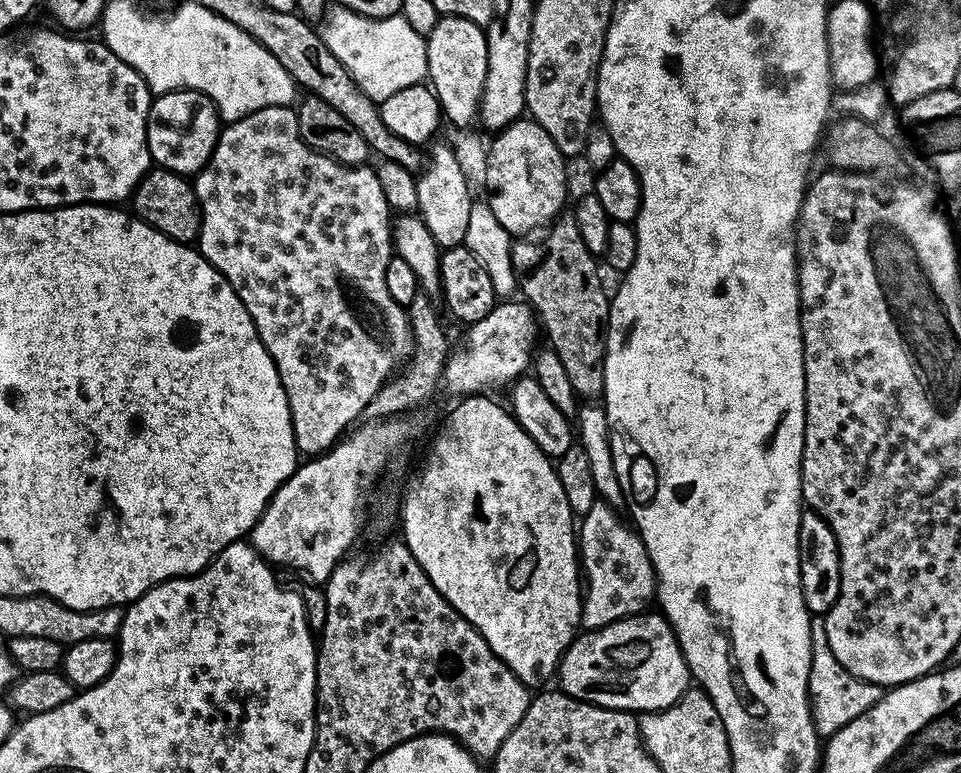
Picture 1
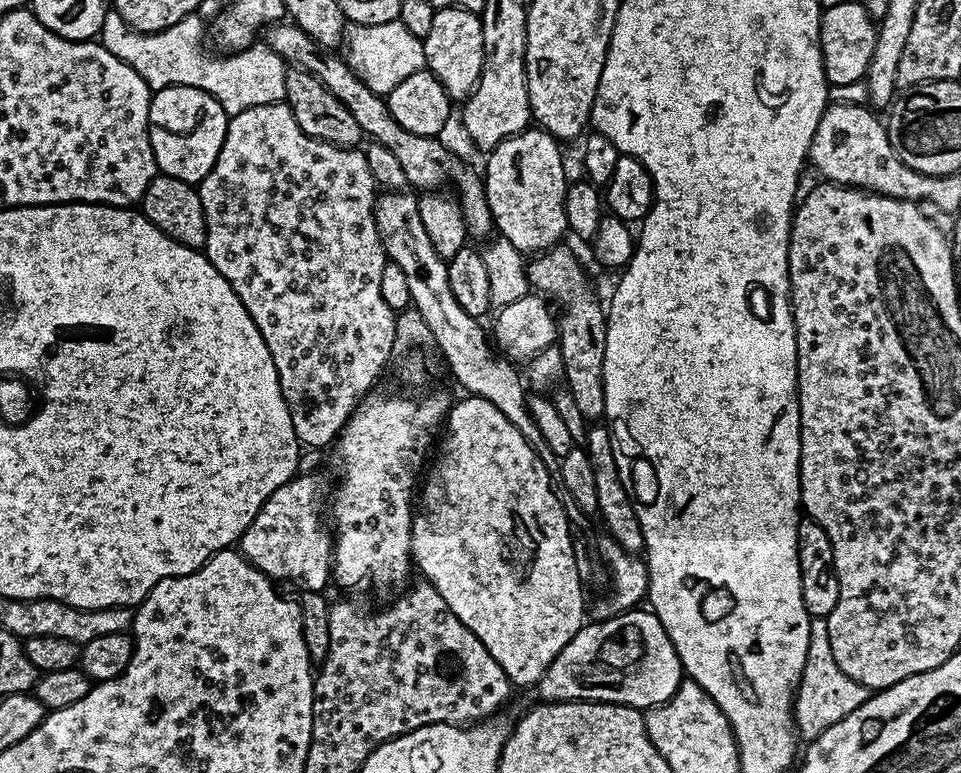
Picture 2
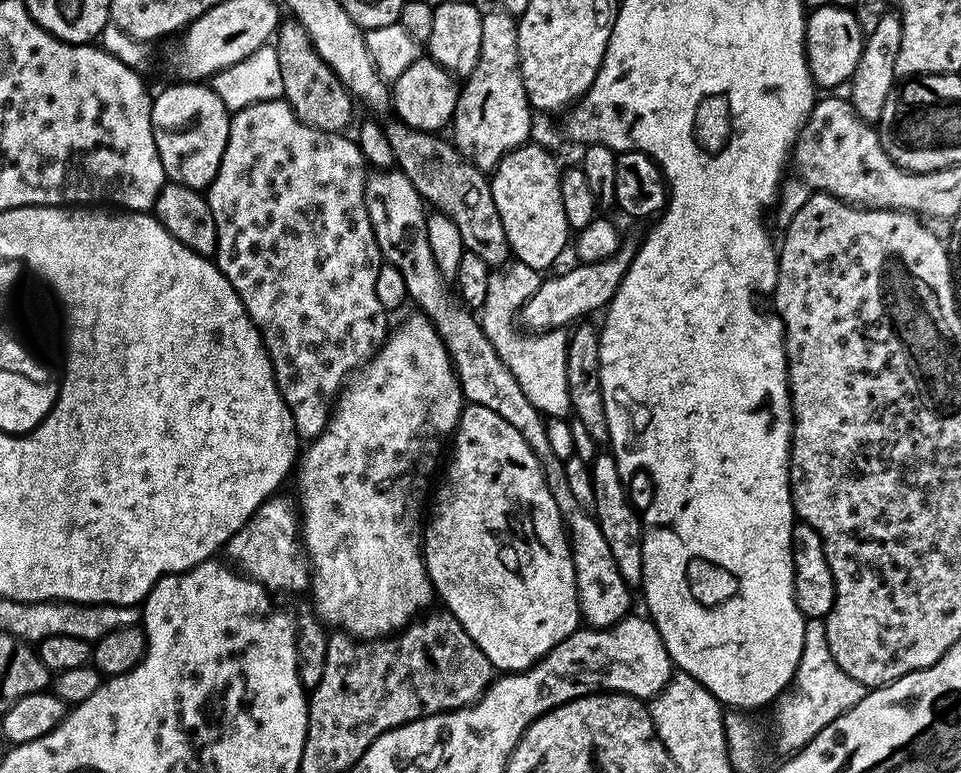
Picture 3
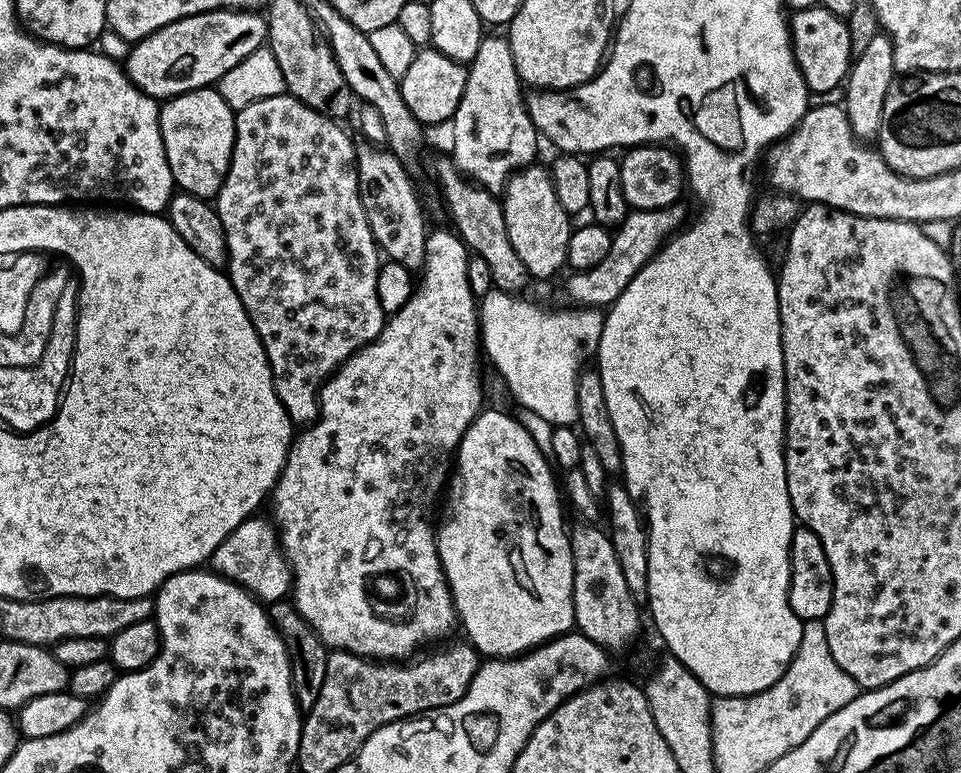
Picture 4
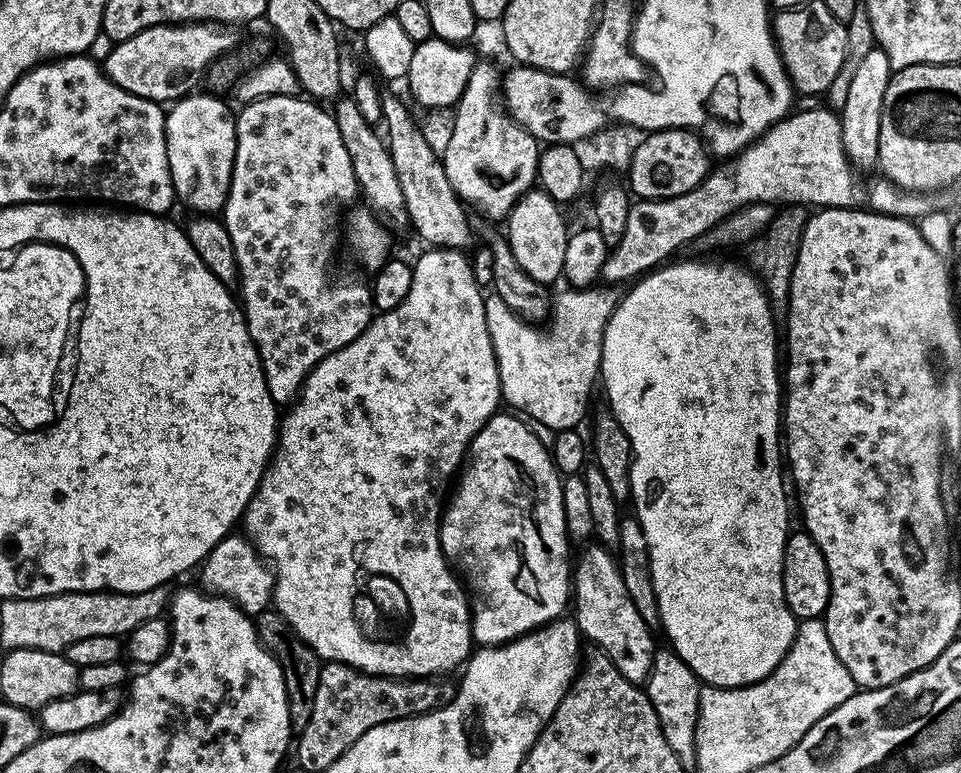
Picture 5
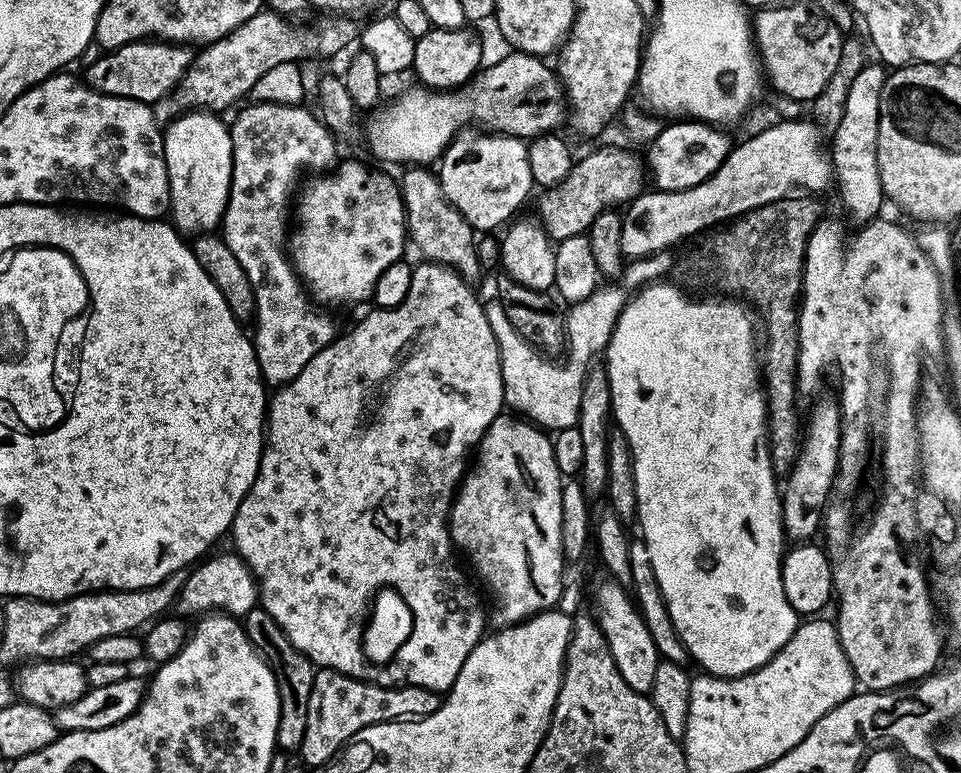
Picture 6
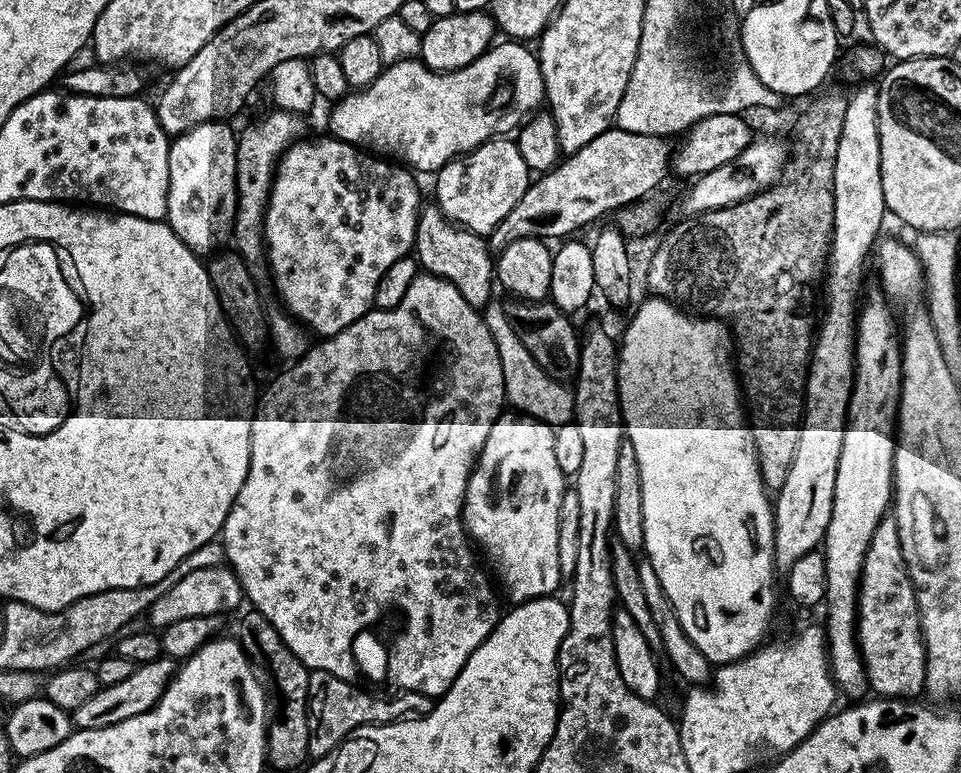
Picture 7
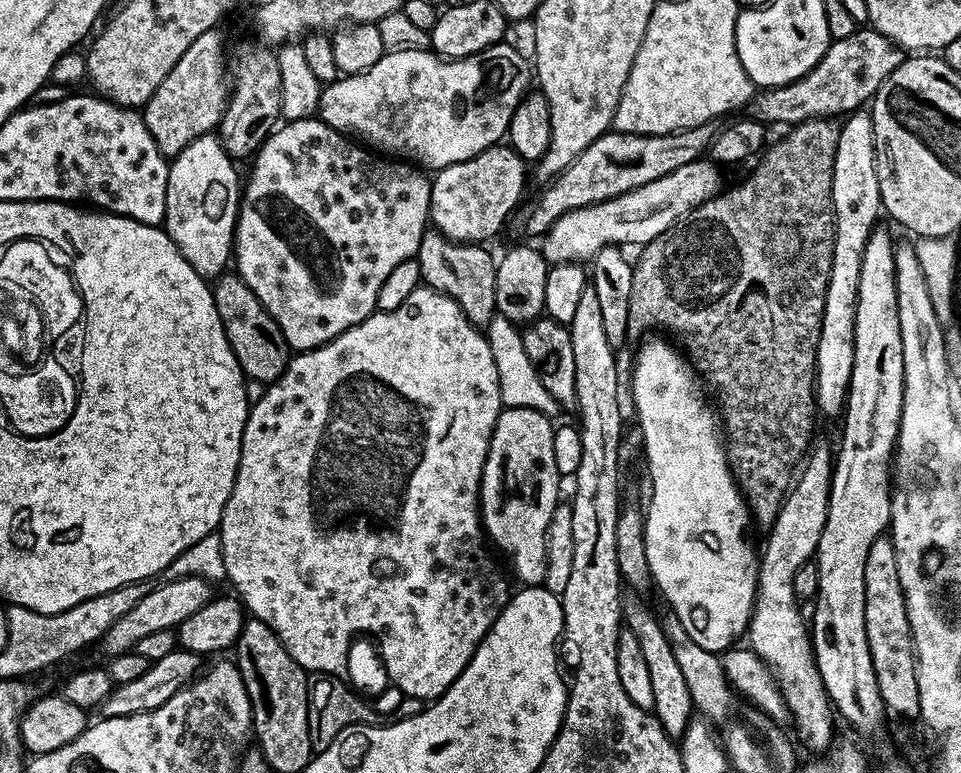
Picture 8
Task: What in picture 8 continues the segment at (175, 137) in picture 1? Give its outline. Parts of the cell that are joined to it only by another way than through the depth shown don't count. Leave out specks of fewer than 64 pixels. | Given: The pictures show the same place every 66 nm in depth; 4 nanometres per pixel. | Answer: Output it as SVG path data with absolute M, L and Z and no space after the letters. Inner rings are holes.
M219 135L199 136L186 150L171 157L168 165L168 185L166 186L166 210L164 211L163 229L168 237L178 246L182 258L194 266L194 270L205 278L225 275L227 266L234 256L236 239L236 216L240 213L240 197L242 195L242 176L236 173L237 166L224 148Z

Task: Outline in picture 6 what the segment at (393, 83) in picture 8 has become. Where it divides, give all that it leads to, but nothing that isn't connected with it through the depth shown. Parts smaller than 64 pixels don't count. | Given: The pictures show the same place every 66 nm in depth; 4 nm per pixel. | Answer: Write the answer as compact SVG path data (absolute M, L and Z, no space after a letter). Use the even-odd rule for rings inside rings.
M515 50L507 54L497 64L481 67L461 87L437 90L415 86L390 101L381 112L373 111L368 128L366 124L366 142L368 138L377 158L392 164L402 160L414 166L431 165L469 125L521 138L555 133L559 129L556 127L566 120L566 93L559 75L553 69L551 72L539 56Z

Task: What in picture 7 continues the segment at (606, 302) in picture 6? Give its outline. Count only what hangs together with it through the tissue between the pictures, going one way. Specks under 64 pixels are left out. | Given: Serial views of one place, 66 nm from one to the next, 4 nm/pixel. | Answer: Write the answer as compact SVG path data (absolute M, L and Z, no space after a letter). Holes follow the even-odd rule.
M496 302L489 303L483 309L484 321L488 323L490 334L498 346L498 358L502 362L502 374L504 375L504 395L509 405L513 404L513 409L519 410L525 416L531 416L534 420L540 420L544 424L557 425L566 424L573 419L572 411L574 402L572 401L572 388L567 383L550 378L530 358L526 346L516 337L516 331L510 326L506 318L503 307Z

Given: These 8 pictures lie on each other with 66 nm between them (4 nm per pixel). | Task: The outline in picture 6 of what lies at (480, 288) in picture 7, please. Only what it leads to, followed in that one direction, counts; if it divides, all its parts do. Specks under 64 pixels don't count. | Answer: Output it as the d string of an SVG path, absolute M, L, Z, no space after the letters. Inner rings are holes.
M408 166L404 168L404 177L399 177L400 192L404 198L404 221L408 224L411 243L421 252L425 261L433 264L447 264L463 280L476 282L482 275L478 262L477 233L462 218L462 214L448 201L439 175L428 166Z

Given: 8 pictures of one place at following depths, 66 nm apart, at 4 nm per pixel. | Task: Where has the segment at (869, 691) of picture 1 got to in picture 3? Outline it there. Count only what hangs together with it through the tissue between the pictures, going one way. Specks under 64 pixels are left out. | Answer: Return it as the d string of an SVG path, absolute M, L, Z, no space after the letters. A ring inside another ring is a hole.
M812 618L804 626L804 649L796 667L794 678L771 705L772 724L780 731L780 748L784 754L795 754L834 718L844 716L862 702L866 688L850 677L834 660L827 645L826 624L823 619Z

